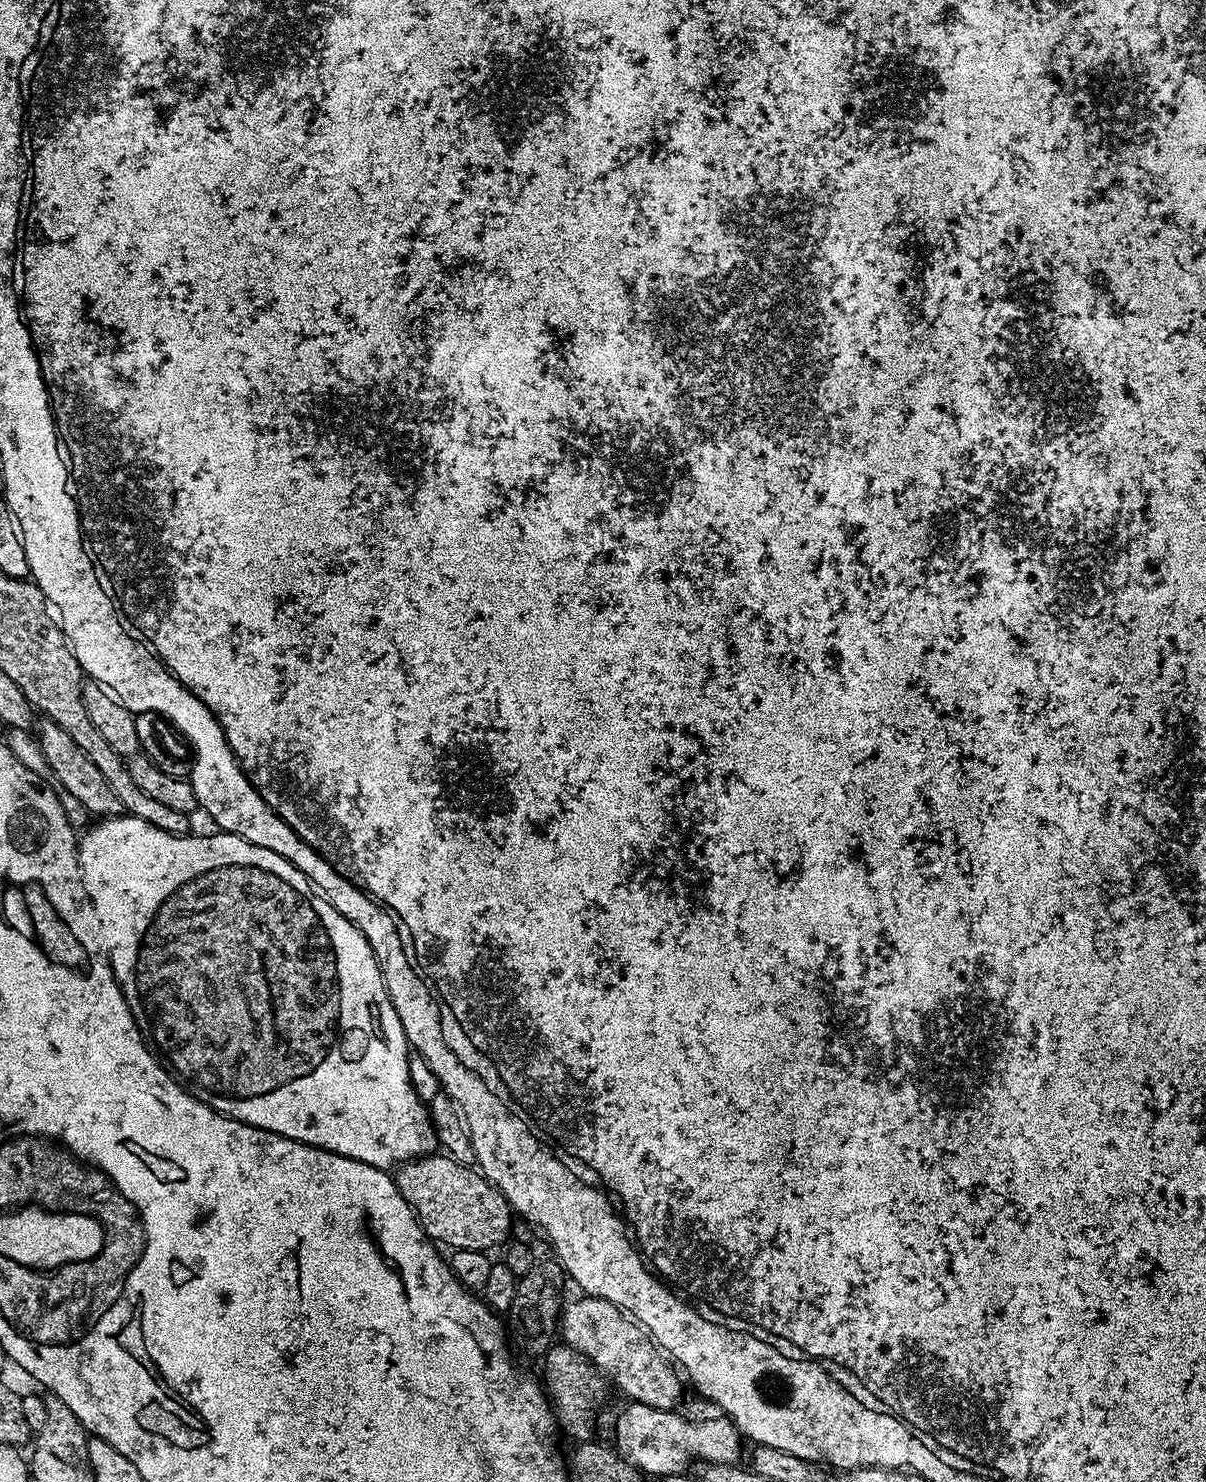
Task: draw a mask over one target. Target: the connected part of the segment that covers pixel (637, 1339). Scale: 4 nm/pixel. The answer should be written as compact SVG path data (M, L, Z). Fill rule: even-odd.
M587 1294L579 1298L563 1309L558 1325L563 1343L582 1353L615 1387L617 1384L628 1395L629 1401L651 1408L675 1409L685 1385L681 1373L656 1341L627 1312L614 1306L614 1302Z

